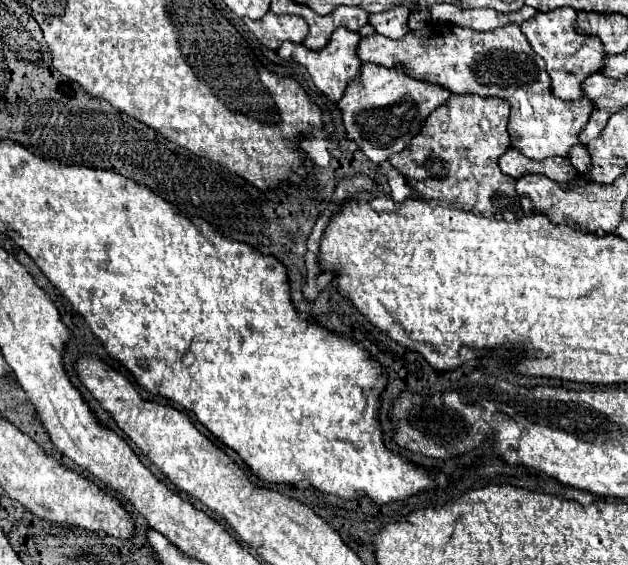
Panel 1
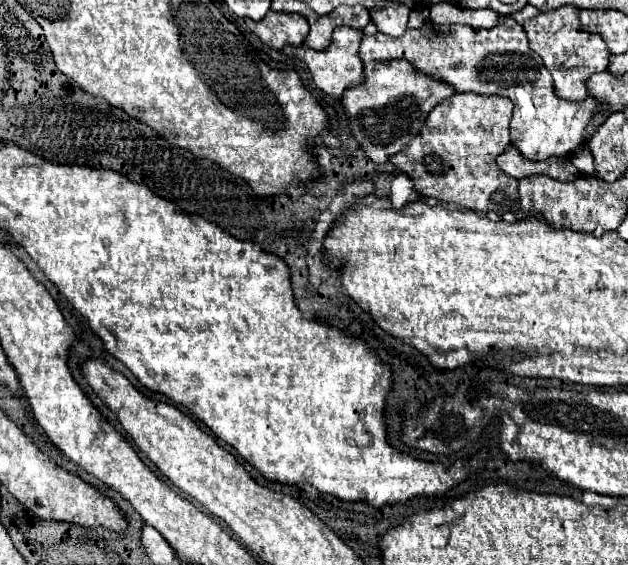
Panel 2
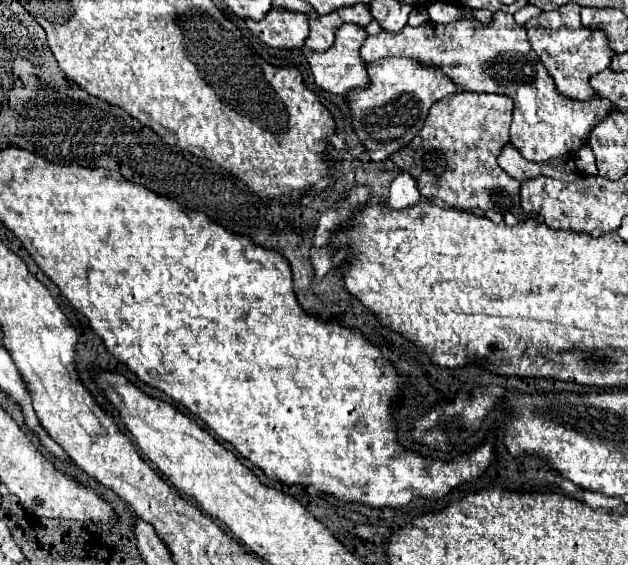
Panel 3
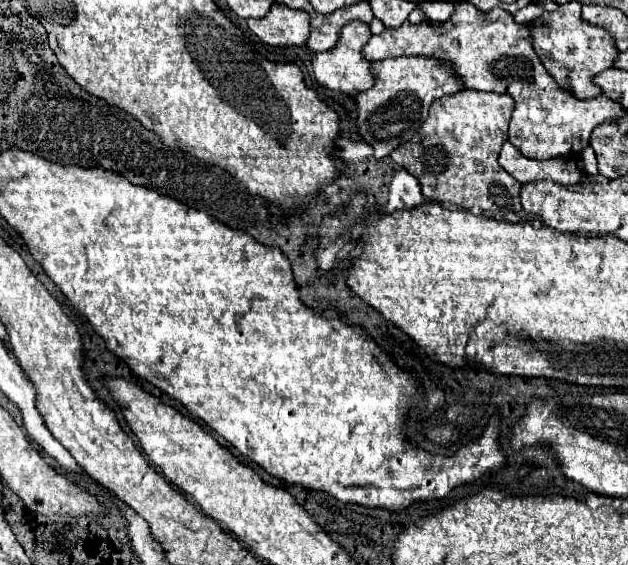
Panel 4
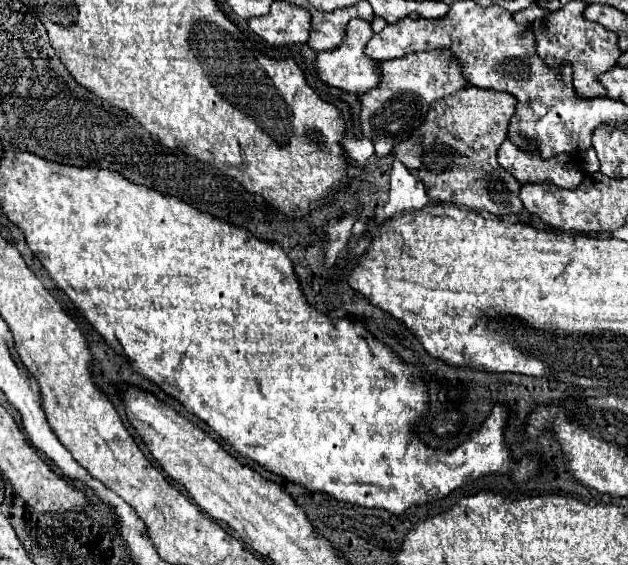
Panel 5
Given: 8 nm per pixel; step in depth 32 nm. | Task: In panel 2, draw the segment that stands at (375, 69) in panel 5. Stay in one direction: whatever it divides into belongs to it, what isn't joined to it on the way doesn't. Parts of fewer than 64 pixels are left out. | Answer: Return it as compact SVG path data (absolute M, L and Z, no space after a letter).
M340 26L340 28L336 28L336 32L334 32L334 36L332 36L332 44L330 44L324 52L316 52L316 50L308 48L308 46L300 46L300 48L284 46L284 52L302 58L302 60L308 64L310 72L312 72L314 84L316 84L322 92L340 98L340 96L344 94L344 90L354 88L354 86L360 86L360 84L364 82L364 68L362 68L364 64L362 64L362 60L360 60L360 56L358 56L358 48L360 48L362 38L364 38L364 32L362 32L360 28Z

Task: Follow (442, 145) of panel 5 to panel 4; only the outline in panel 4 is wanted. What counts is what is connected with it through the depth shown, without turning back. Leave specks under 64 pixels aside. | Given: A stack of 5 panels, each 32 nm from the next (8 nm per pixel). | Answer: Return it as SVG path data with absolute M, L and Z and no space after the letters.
M464 88L452 96L440 98L430 106L430 114L418 134L394 148L390 158L404 166L422 184L428 200L440 204L456 204L476 208L492 216L522 212L520 186L496 162L500 146L508 140L508 124L514 100L506 94L476 92Z

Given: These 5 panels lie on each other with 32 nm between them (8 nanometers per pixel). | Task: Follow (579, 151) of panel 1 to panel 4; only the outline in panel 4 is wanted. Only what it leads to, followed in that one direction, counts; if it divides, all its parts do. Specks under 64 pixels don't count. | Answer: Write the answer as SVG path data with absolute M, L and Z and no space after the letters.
M586 147L579 154L580 159L577 161L578 168L585 174L598 174L597 158L592 147Z

